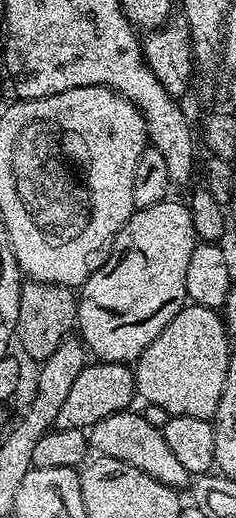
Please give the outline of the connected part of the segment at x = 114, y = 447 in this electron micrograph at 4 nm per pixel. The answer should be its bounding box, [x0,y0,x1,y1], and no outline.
[88,412,192,491]

